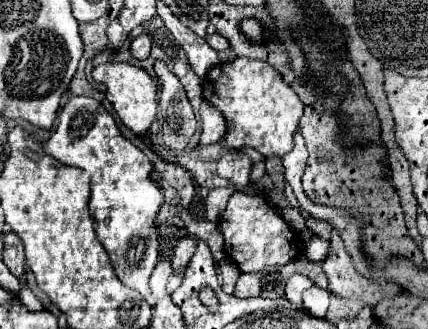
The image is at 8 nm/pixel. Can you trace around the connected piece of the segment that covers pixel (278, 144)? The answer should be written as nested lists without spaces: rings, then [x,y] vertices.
[[[242,57],[212,67],[204,79],[204,99],[222,111],[228,123],[228,133],[216,145],[200,145],[196,151],[202,159],[218,159],[222,149],[238,149],[242,145],[254,147],[264,157],[282,157],[292,149],[292,137],[302,117],[302,101],[266,61]]]

